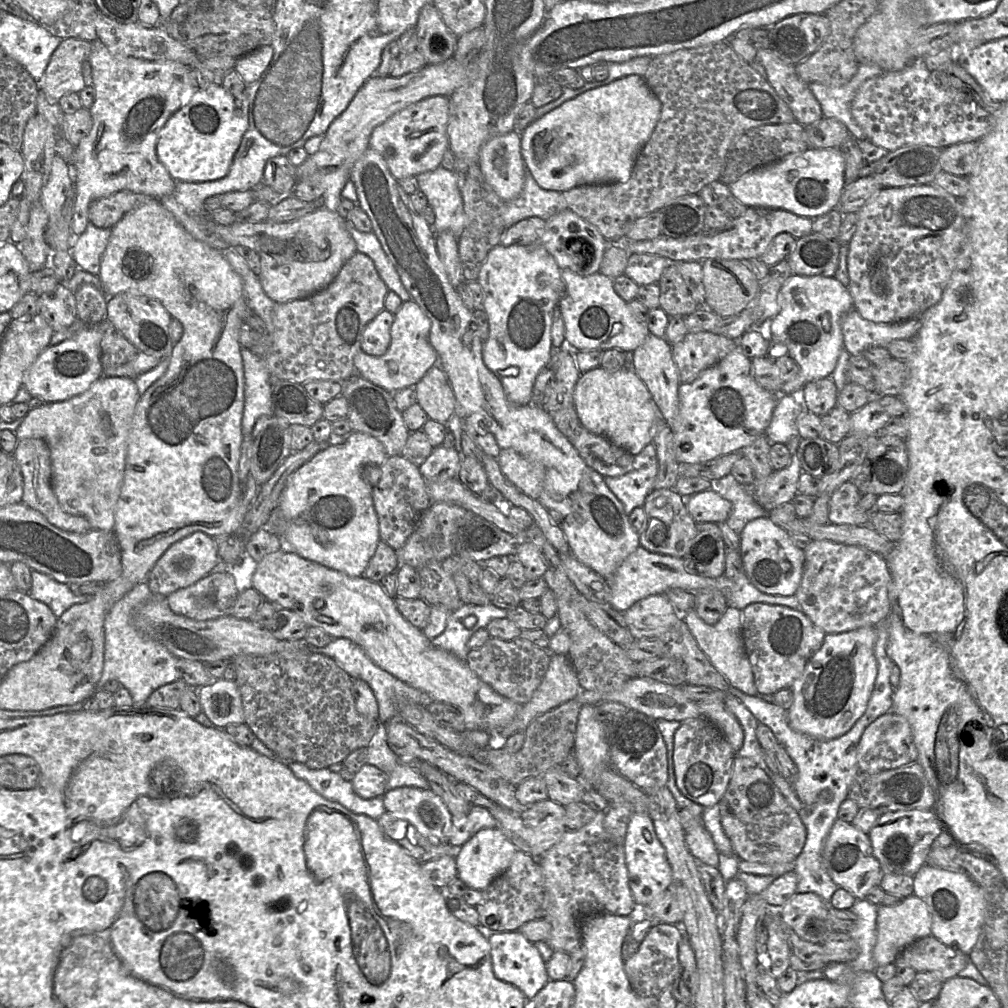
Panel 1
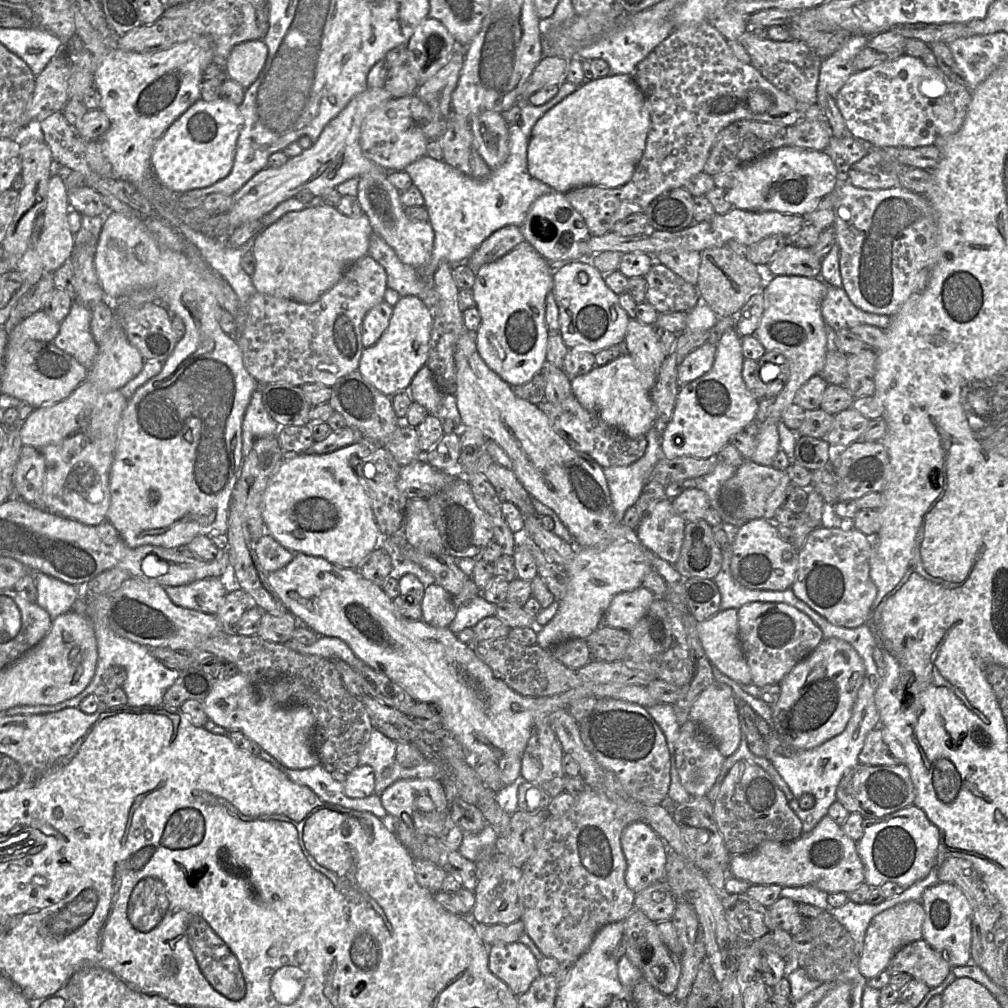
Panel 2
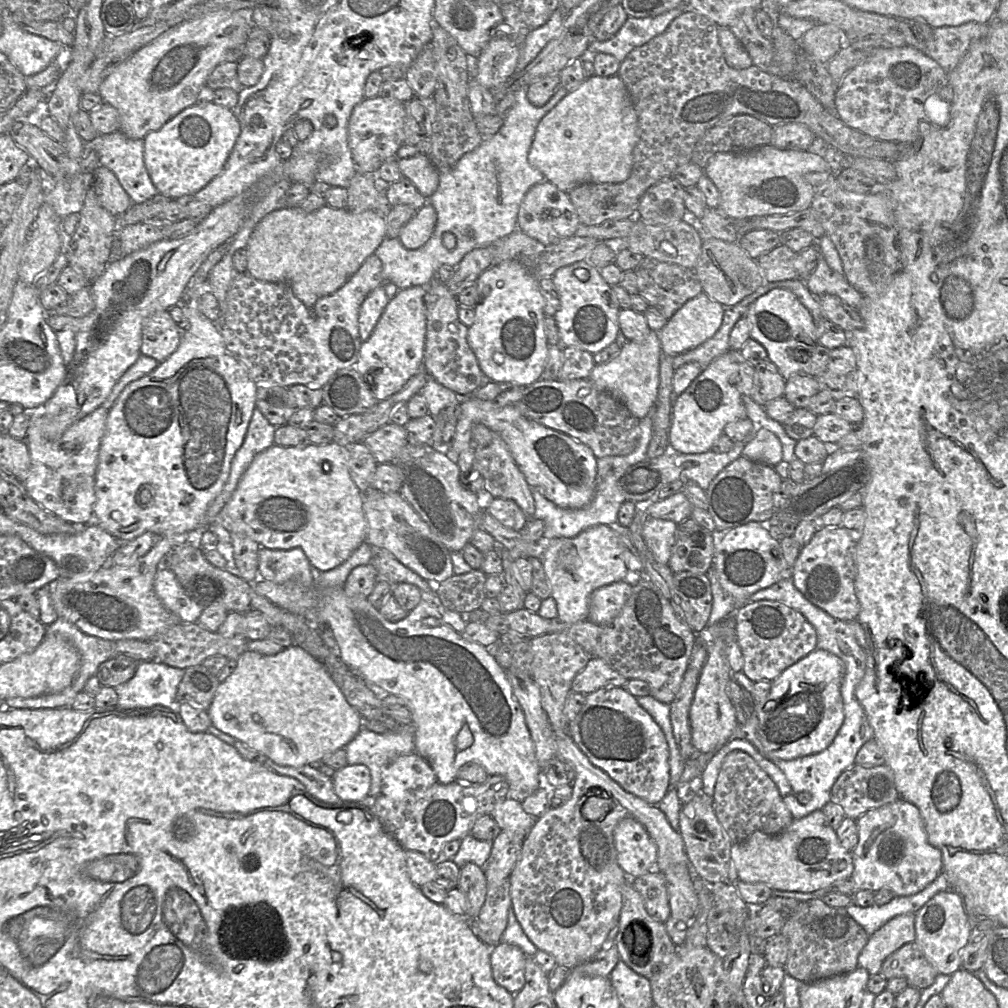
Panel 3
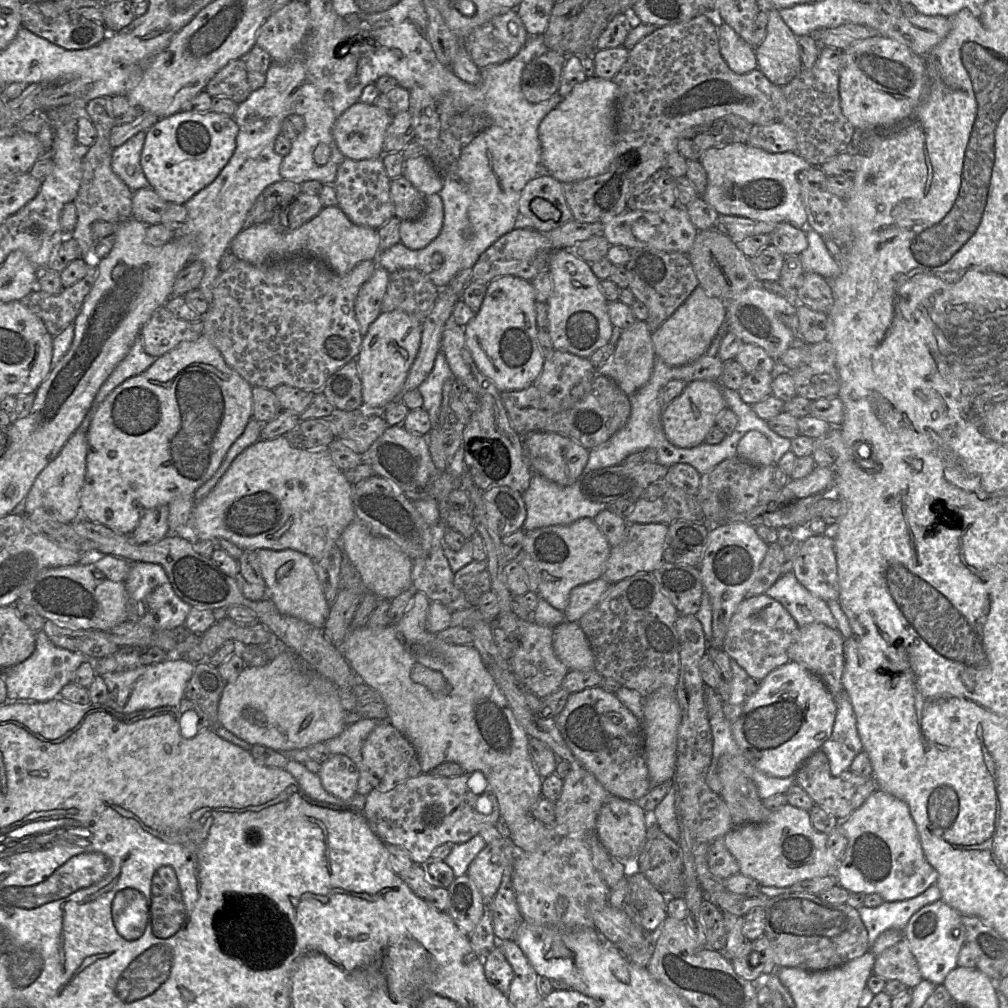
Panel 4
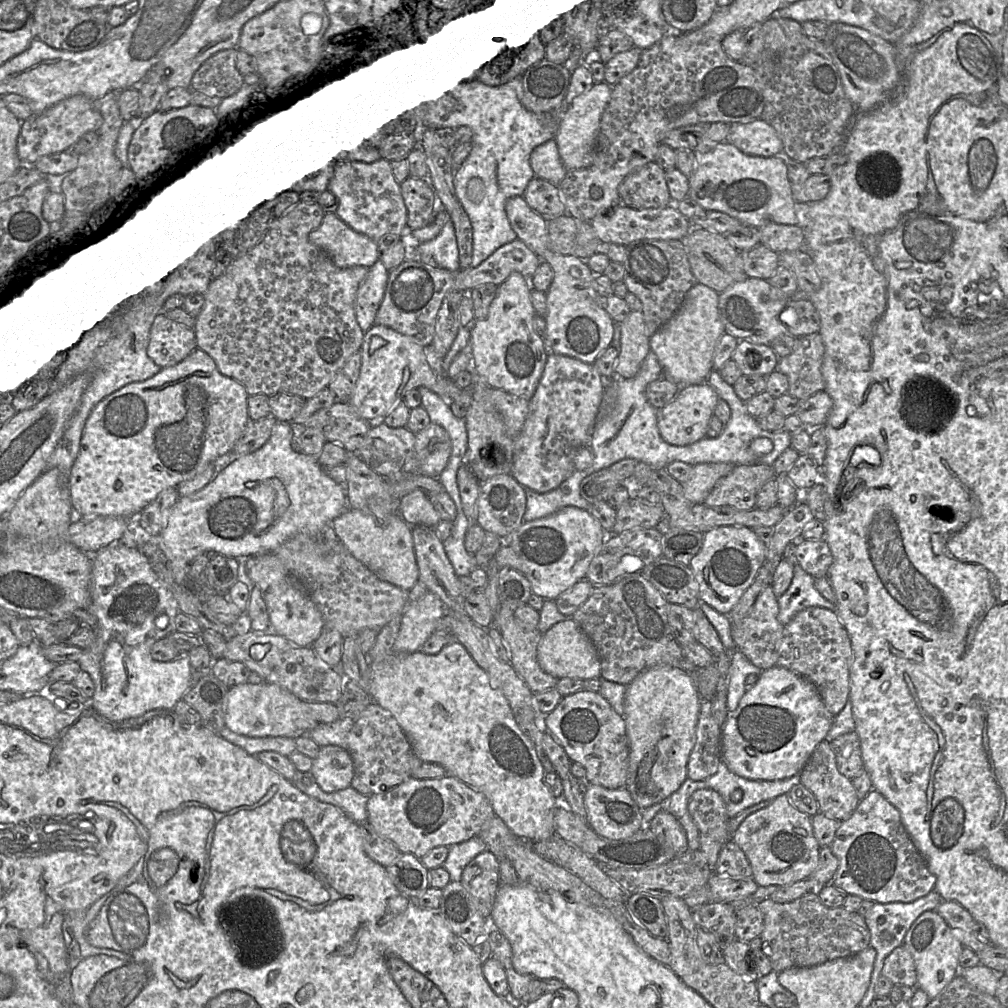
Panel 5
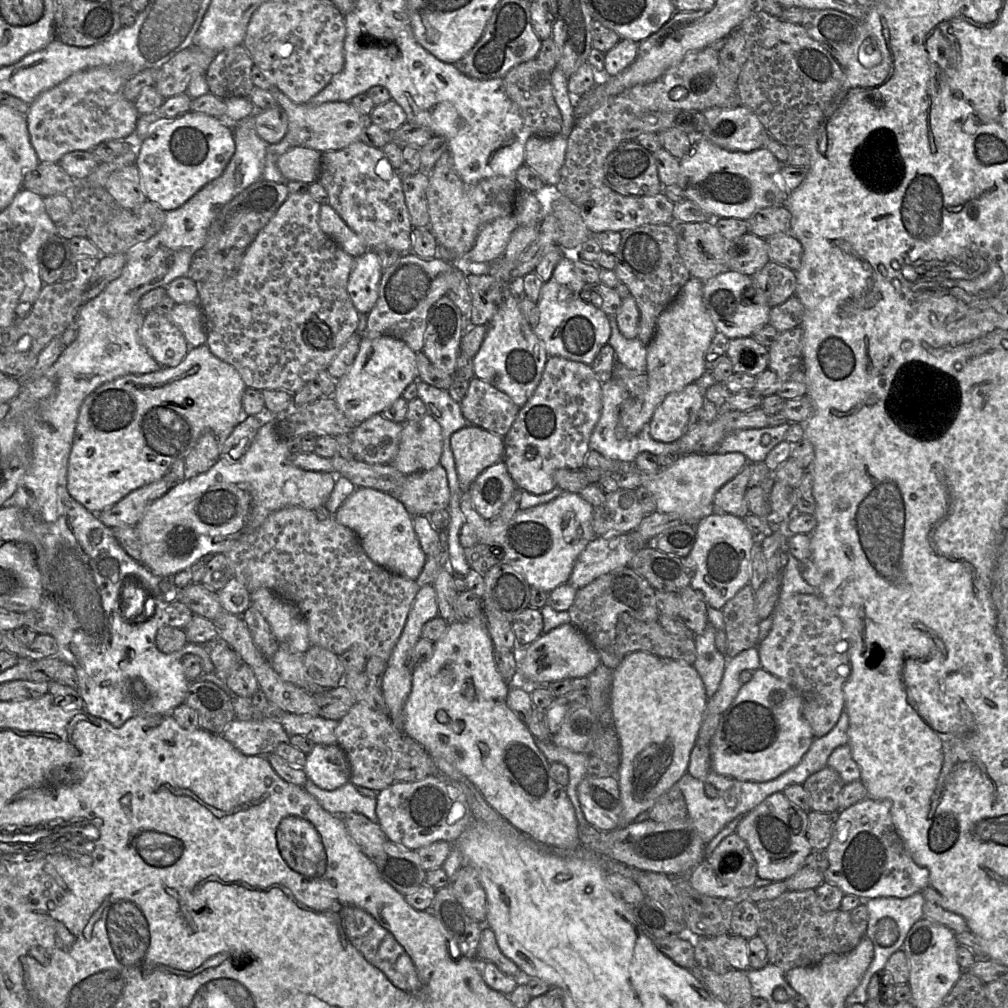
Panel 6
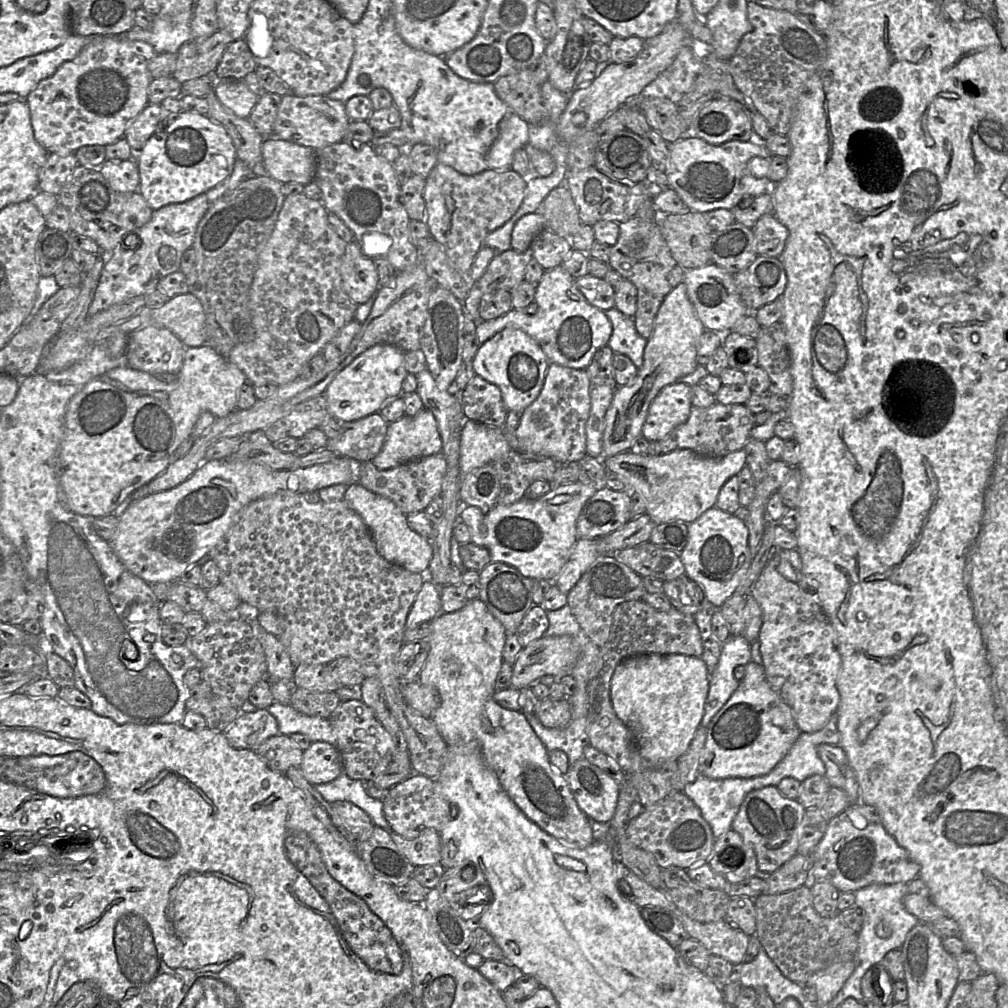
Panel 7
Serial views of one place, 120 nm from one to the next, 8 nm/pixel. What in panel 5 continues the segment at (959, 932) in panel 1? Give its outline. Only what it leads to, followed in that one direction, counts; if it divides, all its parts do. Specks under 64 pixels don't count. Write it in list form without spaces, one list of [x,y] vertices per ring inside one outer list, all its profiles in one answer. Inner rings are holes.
[[[935,911],[923,912],[911,925],[905,935],[904,944],[915,963],[917,986],[923,990],[930,1000],[939,995],[945,987],[958,976],[959,959],[964,948],[958,934]]]

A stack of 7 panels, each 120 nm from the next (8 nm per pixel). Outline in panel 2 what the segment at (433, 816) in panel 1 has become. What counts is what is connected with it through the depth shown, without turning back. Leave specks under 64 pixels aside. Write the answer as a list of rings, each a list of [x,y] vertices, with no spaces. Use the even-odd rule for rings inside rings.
[[[436,778],[400,779],[387,787],[380,795],[380,799],[387,814],[396,817],[402,813],[411,816],[414,812],[429,813],[448,810],[444,785]]]

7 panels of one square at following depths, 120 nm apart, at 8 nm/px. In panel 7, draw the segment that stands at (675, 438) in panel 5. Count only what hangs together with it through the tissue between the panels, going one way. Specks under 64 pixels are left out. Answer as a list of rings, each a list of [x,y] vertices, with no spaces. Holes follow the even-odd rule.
[[[682,382],[669,384],[652,400],[642,427],[642,435],[648,441],[660,441],[689,417],[691,386]]]

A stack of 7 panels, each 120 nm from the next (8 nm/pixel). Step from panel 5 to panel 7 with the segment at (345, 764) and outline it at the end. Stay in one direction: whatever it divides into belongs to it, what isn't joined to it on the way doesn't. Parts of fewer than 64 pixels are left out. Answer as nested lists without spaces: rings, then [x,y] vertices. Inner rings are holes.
[[[313,742],[304,751],[300,768],[313,786],[329,783],[344,772],[340,752],[328,742]]]

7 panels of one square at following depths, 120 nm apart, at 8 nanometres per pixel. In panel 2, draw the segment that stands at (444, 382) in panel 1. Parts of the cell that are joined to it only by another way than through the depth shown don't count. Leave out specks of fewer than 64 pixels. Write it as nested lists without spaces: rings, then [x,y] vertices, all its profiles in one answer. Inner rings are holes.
[[[427,365],[421,367],[409,386],[413,401],[424,406],[429,414],[436,414],[442,404],[444,394],[435,384],[432,372]]]

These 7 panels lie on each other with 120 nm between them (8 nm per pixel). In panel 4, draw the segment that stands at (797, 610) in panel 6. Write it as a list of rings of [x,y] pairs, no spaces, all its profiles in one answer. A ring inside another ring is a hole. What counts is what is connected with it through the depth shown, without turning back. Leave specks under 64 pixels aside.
[[[812,623],[800,627],[795,640],[788,649],[790,662],[797,662],[811,673],[817,675],[825,684],[834,698],[844,691],[843,673],[845,668],[844,653],[845,638],[837,629],[832,629],[822,623]]]

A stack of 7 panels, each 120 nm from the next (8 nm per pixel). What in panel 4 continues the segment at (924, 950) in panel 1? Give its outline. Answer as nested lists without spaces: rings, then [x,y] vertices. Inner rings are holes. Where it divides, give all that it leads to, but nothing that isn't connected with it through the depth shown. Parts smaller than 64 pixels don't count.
[[[905,938],[876,956],[873,974],[886,981],[898,980],[909,989],[915,988],[923,980],[917,960]]]

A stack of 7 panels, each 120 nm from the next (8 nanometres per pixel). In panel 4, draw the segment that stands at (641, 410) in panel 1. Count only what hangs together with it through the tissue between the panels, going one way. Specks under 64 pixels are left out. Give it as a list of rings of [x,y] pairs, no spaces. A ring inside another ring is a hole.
[[[637,320],[622,331],[614,355],[597,369],[597,374],[609,377],[632,396],[648,383],[656,360],[652,332],[645,321]]]

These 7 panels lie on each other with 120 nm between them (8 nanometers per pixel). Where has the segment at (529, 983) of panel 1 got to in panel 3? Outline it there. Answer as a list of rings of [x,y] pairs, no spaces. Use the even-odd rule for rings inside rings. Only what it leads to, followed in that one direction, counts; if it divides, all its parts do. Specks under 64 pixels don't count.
[[[499,942],[490,950],[490,965],[494,981],[513,996],[525,983],[527,955],[516,945]]]

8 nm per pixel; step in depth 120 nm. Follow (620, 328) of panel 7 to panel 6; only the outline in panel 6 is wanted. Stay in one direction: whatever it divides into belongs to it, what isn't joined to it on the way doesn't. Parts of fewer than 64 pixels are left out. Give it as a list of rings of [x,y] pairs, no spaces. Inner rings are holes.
[[[608,316],[611,327],[611,336],[608,341],[616,354],[616,362],[623,364],[628,369],[640,374],[646,374],[647,369],[647,345],[644,345],[637,337],[628,339],[620,332],[616,316]]]

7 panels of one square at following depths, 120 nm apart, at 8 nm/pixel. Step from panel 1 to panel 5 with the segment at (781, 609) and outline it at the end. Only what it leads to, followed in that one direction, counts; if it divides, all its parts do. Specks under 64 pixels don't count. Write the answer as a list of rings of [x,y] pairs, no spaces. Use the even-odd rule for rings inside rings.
[[[772,585],[766,586],[758,595],[749,614],[739,622],[731,623],[731,637],[737,651],[743,653],[755,666],[762,670],[777,665],[777,642],[782,636],[784,625],[778,620],[779,606]]]

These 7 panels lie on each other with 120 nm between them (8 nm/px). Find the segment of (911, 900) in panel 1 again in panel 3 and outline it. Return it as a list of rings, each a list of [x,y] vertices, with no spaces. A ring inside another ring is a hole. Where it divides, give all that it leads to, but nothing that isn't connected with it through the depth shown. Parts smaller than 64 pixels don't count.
[[[915,913],[896,916],[875,931],[858,957],[858,967],[866,969],[870,975],[880,972],[885,959],[907,943],[915,941]]]

